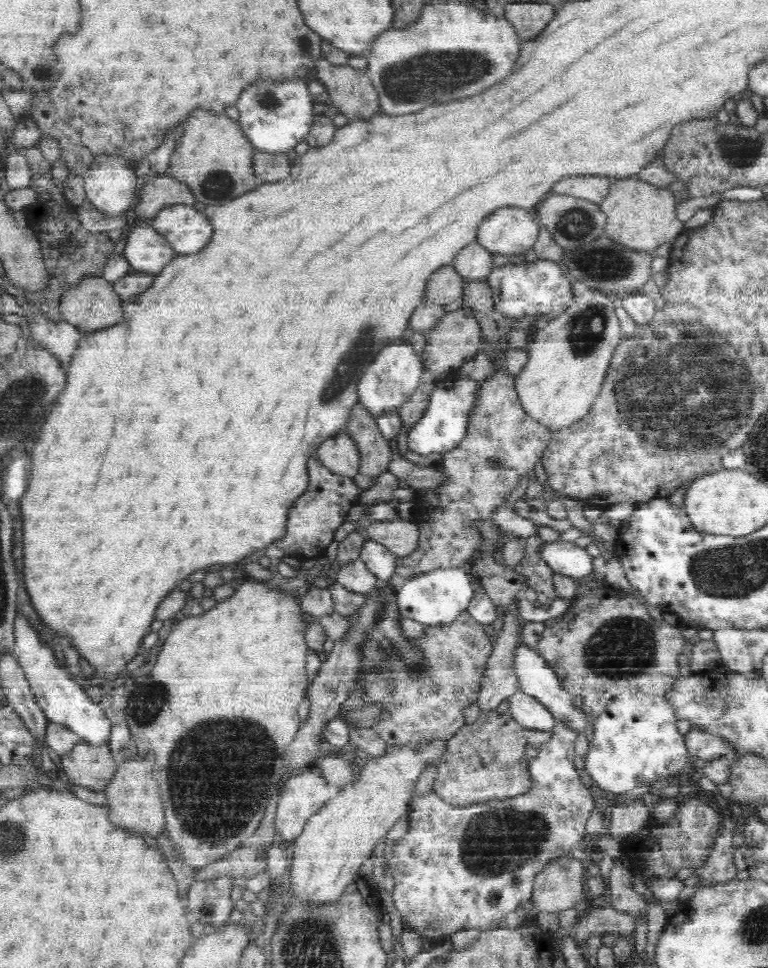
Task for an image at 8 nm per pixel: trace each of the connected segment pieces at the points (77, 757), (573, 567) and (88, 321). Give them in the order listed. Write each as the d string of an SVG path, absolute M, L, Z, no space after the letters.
M80 742L70 752L61 755L61 763L61 768L73 784L98 792L98 790L104 791L111 783L112 777L117 771L118 756L110 750L109 743L97 747L86 742Z
M545 542L542 545L542 559L555 573L575 579L588 576L594 568L593 558L586 553L586 549L573 542Z
M102 276L81 277L68 292L64 292L62 298L61 318L86 335L98 329L120 324L123 320L123 301L119 299L112 283L104 280Z

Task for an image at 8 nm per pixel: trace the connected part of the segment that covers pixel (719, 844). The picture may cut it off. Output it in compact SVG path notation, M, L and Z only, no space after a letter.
M722 830L722 836L718 836L718 838L715 838L715 832L714 832L714 840L712 840L712 848L709 849L708 857L702 860L702 868L698 870L698 872L700 872L699 878L704 878L704 880L712 880L712 882L726 882L727 880L730 880L730 878L734 878L734 876L736 876L738 870L733 861L735 853L734 846L732 846L733 834L734 833L730 832L730 830Z

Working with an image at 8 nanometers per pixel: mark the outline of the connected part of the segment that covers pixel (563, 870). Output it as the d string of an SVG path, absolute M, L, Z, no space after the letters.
M573 856L551 860L535 876L528 914L536 916L539 911L559 913L573 909L578 900L588 896L584 890L587 875L580 859Z

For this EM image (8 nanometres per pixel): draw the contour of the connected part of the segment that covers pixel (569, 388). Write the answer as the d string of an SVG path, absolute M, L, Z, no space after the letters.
M582 288L580 294L558 319L552 320L544 329L532 336L533 342L528 346L528 362L514 376L515 389L528 416L538 420L551 431L572 426L576 420L584 418L599 395L613 352L624 339L622 325L615 313L616 305L617 299L609 294Z

